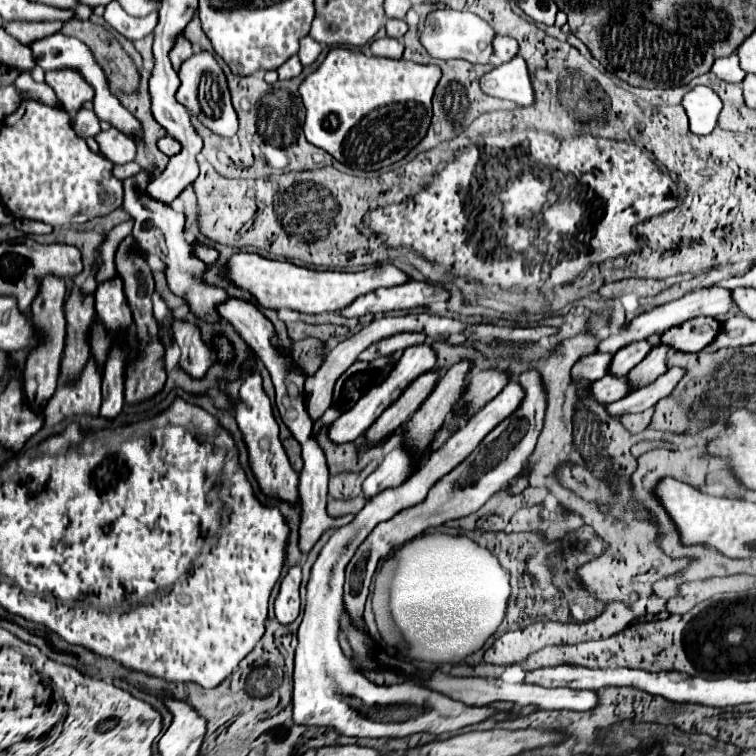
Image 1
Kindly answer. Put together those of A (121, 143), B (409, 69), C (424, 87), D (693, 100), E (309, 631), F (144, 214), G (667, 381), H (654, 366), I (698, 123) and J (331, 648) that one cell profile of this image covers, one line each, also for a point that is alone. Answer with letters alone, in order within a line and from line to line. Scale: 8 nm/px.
A
B C
D I
E J
F
G
H

